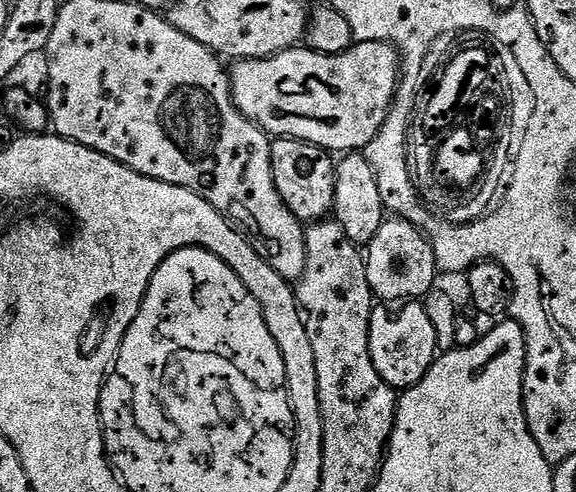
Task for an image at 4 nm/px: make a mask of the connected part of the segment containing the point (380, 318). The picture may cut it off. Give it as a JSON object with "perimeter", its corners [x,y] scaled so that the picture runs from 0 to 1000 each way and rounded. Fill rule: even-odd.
{"perimeter":[[[720,608],[688,622],[649,624],[641,657],[641,709],[651,752],[686,793],[715,789],[733,772],[762,715],[755,663],[741,642],[736,616]]]}

